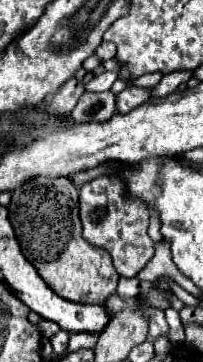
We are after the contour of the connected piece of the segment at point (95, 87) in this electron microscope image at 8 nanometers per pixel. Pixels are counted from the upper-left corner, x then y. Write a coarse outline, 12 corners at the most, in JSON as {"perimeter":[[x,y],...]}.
{"perimeter":[[104,71],[84,83],[86,91],[110,91],[118,79],[114,71]]}

